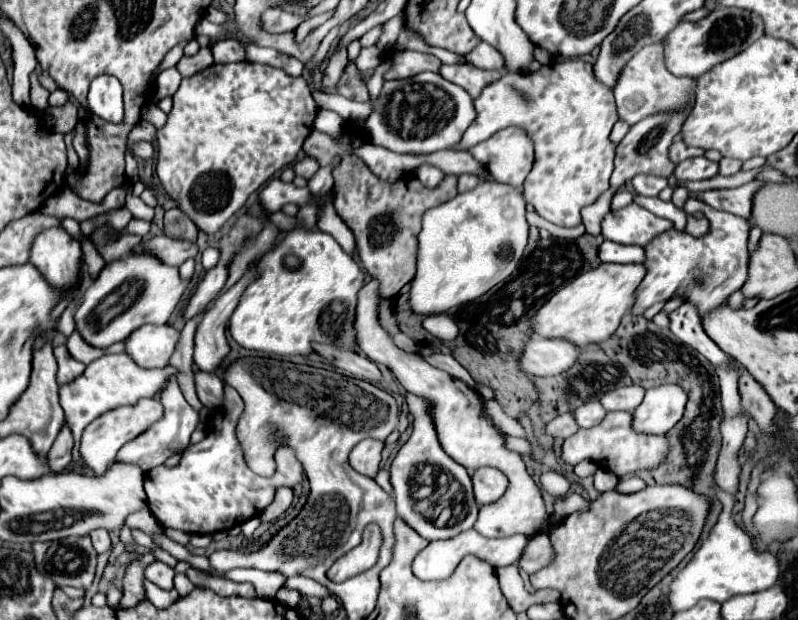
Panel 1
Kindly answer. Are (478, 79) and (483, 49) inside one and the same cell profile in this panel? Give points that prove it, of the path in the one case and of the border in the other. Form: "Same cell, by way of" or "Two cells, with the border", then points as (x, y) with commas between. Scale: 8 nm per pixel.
Two cells, with the border (469, 63), (484, 70), (504, 70)

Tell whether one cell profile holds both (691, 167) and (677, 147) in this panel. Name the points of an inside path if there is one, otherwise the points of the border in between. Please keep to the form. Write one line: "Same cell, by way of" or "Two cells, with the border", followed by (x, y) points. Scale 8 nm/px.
Two cells, with the border (675, 165), (678, 165), (681, 159), (699, 157), (703, 155)

